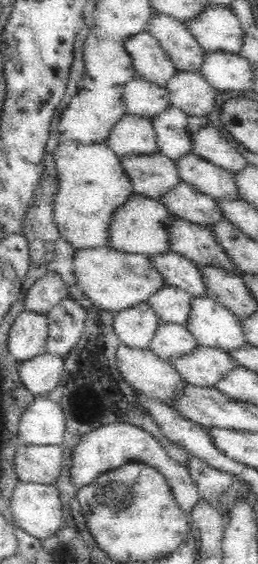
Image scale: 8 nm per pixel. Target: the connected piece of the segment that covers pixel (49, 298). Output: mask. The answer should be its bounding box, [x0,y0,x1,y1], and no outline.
[22,272,67,314]

